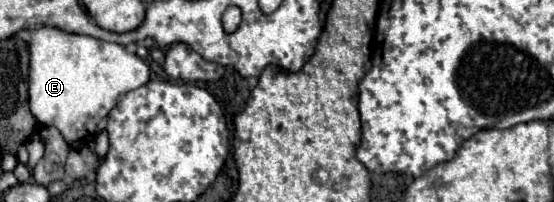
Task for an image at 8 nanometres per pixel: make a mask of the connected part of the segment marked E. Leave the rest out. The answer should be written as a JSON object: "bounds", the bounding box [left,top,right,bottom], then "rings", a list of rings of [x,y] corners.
{"bounds":[30,26,150,144],"rings":[[[48,26],[32,32],[30,110],[40,124],[58,128],[68,144],[90,140],[98,122],[118,106],[118,98],[144,86],[148,80],[150,66],[122,44],[68,34]]]}

